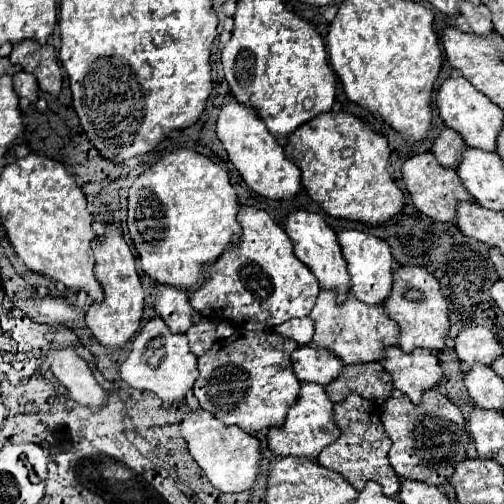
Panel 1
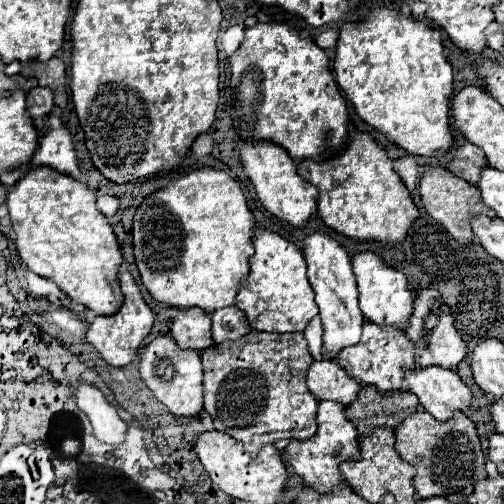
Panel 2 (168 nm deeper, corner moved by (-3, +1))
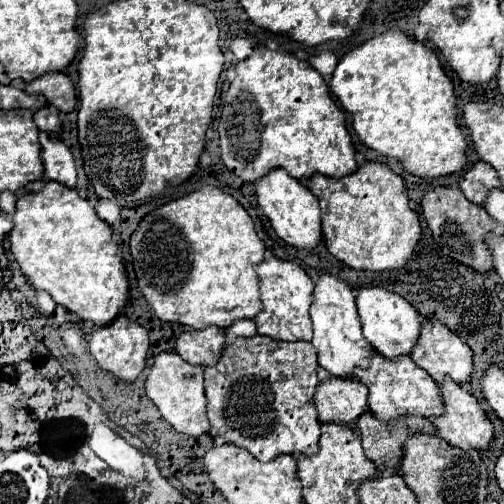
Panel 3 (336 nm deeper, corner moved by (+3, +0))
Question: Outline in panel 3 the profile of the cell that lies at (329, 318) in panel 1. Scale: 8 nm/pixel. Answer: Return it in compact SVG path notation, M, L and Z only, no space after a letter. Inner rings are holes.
M373 353L371 355L371 363L369 369L353 369L353 377L357 381L361 381L367 389L369 389L369 409L381 417L381 419L397 419L405 413L415 413L415 415L423 415L427 419L443 413L443 403L439 397L439 389L437 383L417 365L413 365L411 357L399 355L395 359L389 359L381 353Z

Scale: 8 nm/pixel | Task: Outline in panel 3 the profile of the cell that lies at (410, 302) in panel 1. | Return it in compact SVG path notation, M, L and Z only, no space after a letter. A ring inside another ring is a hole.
M425 317L425 321L421 325L419 341L415 343L415 347L411 351L411 359L415 365L425 369L437 383L441 383L445 375L449 375L457 383L465 383L465 381L469 381L471 369L473 369L473 357L471 357L469 345L463 343L453 331L449 331L449 327L445 323L441 323L435 317Z

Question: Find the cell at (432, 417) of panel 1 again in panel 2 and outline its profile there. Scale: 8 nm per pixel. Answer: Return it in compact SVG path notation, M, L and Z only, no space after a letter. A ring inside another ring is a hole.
M417 410L401 422L395 430L395 448L403 460L407 460L415 470L415 490L421 498L427 496L453 496L473 494L475 480L487 478L485 472L485 452L477 436L475 424L465 416L457 414L447 422L435 420L429 412Z

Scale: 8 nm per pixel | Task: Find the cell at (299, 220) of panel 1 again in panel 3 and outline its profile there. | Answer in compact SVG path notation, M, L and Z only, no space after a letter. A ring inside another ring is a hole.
M321 271L313 291L313 305L309 309L313 319L313 347L317 349L317 359L323 369L331 375L353 377L353 367L367 367L369 357L373 355L371 343L363 337L361 321L355 309L355 295L349 283L331 275L329 271Z

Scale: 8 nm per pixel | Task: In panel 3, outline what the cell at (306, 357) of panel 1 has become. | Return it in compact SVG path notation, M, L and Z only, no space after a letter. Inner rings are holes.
M331 377L315 389L315 407L321 421L337 421L353 425L367 411L367 389L349 377Z

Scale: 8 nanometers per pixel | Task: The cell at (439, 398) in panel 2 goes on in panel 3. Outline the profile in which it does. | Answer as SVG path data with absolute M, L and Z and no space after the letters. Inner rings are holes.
M445 377L443 383L439 383L439 389L441 389L441 399L443 399L443 413L431 419L431 423L437 427L437 435L445 439L447 443L463 447L463 449L471 449L471 447L479 451L489 449L489 445L493 443L493 425L491 421L487 421L485 411L481 409L477 399L461 385L455 385L453 379L449 377Z

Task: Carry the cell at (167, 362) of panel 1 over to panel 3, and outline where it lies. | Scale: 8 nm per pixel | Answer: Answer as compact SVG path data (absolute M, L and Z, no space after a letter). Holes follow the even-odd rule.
M159 353L149 367L149 375L145 379L147 397L157 405L163 419L167 419L179 433L197 437L201 433L209 433L209 421L205 415L205 393L203 393L203 367L191 365L183 361L177 353Z

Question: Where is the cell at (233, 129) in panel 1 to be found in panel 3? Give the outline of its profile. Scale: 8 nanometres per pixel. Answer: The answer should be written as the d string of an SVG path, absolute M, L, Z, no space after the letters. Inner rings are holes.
M277 167L265 173L265 177L255 181L257 203L261 211L269 217L275 233L289 245L299 249L313 249L321 239L321 213L317 197L295 177L291 177L285 169Z

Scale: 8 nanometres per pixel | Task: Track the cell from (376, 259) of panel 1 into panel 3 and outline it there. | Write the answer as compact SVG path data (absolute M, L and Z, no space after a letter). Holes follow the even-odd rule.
M361 287L357 291L357 311L361 317L361 325L363 325L363 335L375 347L375 351L379 351L381 355L389 355L389 357L411 353L419 337L421 317L409 301L381 287Z

